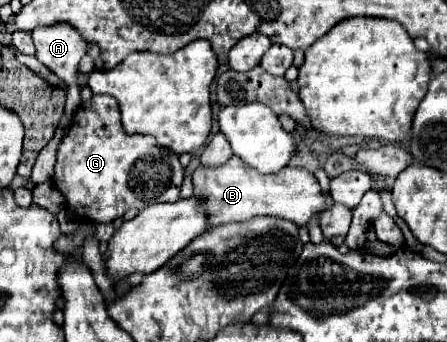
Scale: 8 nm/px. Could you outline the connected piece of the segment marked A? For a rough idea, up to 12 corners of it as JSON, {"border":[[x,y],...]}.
{"border":[[66,24],[32,30],[38,62],[70,86],[88,42]]}

